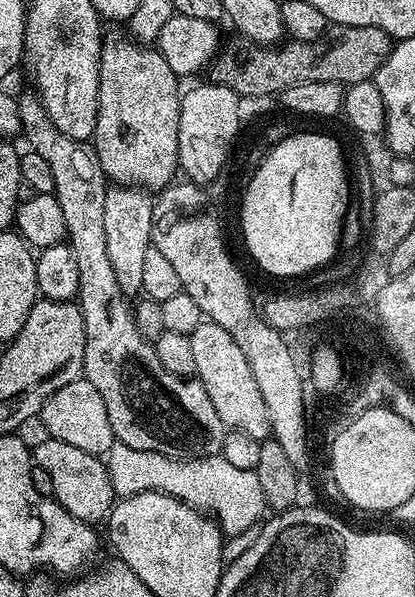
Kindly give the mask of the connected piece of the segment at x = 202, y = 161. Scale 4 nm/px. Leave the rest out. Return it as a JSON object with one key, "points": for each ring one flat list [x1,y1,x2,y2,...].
{"points":[[207,81,182,94,179,117,178,166,188,180,206,185,214,180,219,163,223,160,229,139,235,131,235,122,243,113,241,97,221,83]]}

